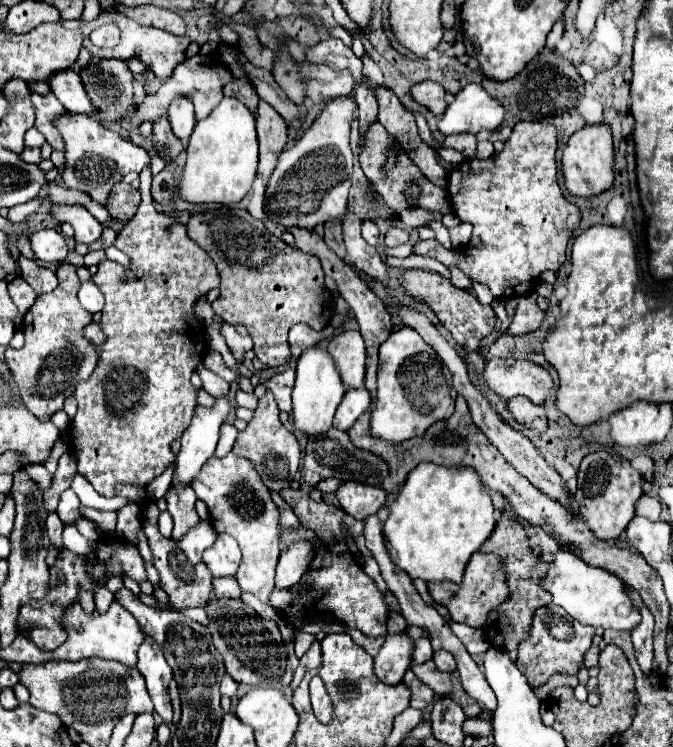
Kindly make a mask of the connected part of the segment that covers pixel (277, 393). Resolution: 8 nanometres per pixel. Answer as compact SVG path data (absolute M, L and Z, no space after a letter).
M295 366L285 372L279 372L275 374L271 380L259 384L257 388L254 388L254 394L259 399L263 396L263 392L271 392L277 400L277 406L285 412L293 412L293 406L291 406L291 390L293 390L293 382L295 382Z

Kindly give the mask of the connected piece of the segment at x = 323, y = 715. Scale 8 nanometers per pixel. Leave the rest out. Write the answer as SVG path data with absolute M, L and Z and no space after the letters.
M313 678L311 680L311 704L313 704L313 712L315 712L315 718L321 722L321 724L329 724L329 720L333 718L333 704L331 704L331 696L327 694L325 690L325 684L321 678Z

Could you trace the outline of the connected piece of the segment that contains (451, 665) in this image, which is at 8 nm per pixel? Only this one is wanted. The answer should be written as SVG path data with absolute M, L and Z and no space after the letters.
M435 652L433 654L433 662L439 670L443 672L455 672L455 656L451 652Z

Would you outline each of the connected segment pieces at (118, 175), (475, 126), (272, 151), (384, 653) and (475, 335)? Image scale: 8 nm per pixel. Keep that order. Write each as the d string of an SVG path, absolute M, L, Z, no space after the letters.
M67 114L59 118L57 128L65 140L65 158L67 158L65 172L63 172L65 184L69 188L87 192L99 204L105 204L113 184L119 182L127 172L135 172L151 166L151 158L143 148L131 144L129 140L123 140L119 134L107 130L99 120L91 116Z
M467 84L455 100L447 106L447 112L439 120L439 130L443 134L497 130L505 118L505 108L485 92L479 84Z
M259 100L259 106L255 110L255 122L259 136L259 174L263 176L263 182L267 182L271 172L275 170L277 156L287 144L287 124L263 100Z
M403 630L399 634L389 634L379 654L375 656L375 674L385 684L399 684L405 670L411 666L413 640Z
M409 270L401 276L401 284L407 288L409 294L415 294L421 300L425 300L431 306L431 310L439 316L439 320L447 326L447 330L451 332L455 342L467 350L473 350L473 352L479 350L481 338L485 336L485 332L493 332L493 328L495 328L493 308L479 304L473 294L469 294L461 288L455 288L441 274L427 272L427 270Z

